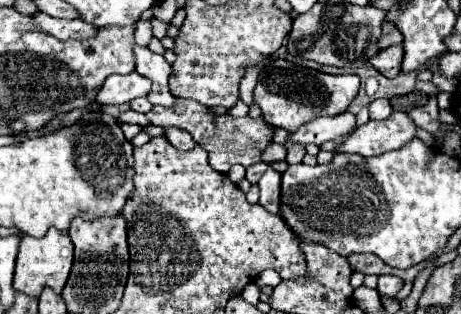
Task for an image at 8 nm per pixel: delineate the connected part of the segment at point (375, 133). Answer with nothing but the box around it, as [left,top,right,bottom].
[337,112,417,156]

